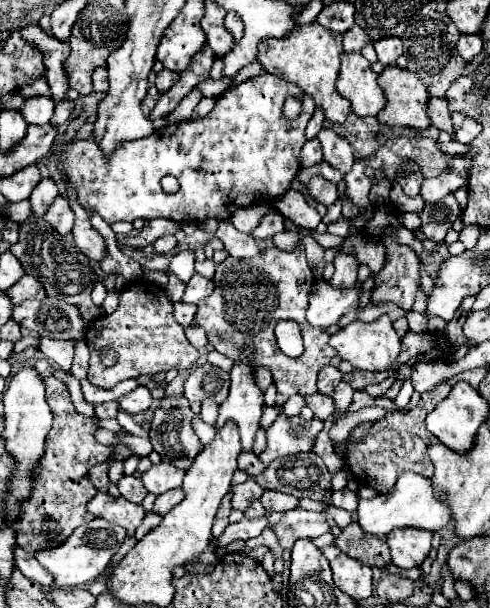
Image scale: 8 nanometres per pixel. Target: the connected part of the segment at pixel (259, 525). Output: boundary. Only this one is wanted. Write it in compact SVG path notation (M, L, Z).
M267 515L261 517L261 519L241 519L239 523L233 523L233 525L227 525L227 529L219 535L215 547L219 545L229 545L231 541L235 539L251 539L251 537L257 537L261 535L261 531L267 527Z

